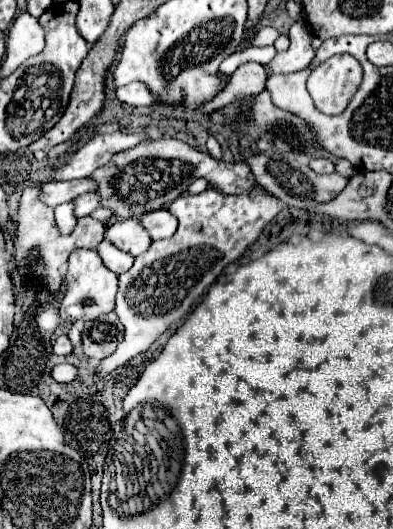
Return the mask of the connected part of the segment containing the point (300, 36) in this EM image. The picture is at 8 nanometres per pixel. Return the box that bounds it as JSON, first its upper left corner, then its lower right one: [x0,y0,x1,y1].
[269,21,315,74]

